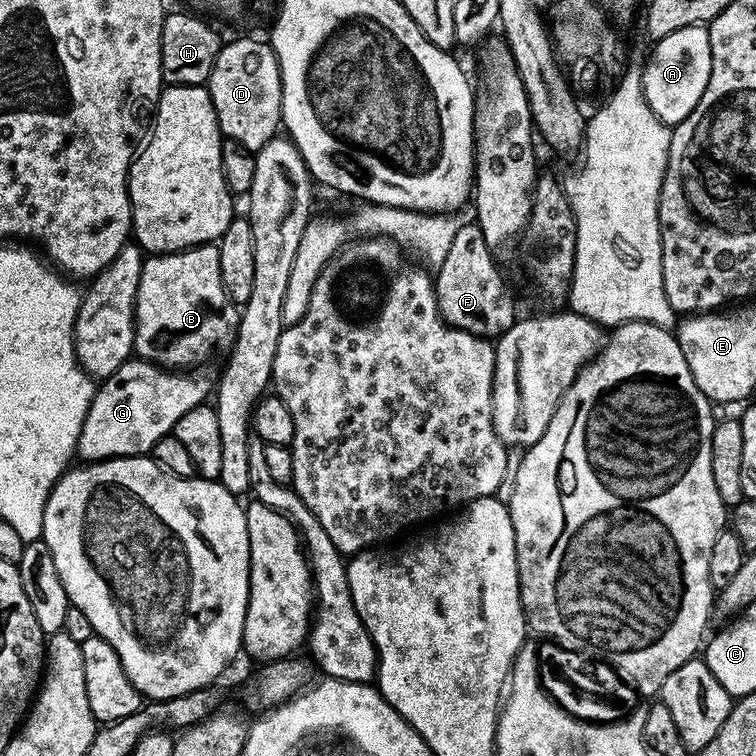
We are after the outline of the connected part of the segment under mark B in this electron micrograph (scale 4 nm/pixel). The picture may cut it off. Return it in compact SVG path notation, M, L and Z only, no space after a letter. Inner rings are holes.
M199 244L183 248L180 252L152 254L142 266L142 278L138 278L136 295L136 347L135 355L165 370L188 370L191 364L200 364L212 356L215 348L231 345L240 313L236 303L222 286L222 266L218 266L216 244Z

